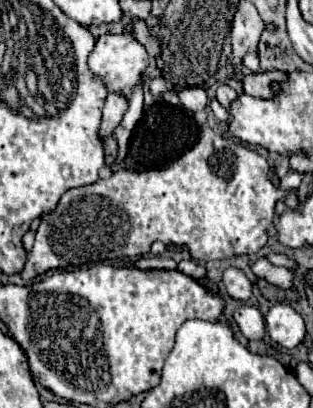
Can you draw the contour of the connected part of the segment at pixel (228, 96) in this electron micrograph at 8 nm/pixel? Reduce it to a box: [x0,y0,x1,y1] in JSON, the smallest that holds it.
[216,83,236,109]

